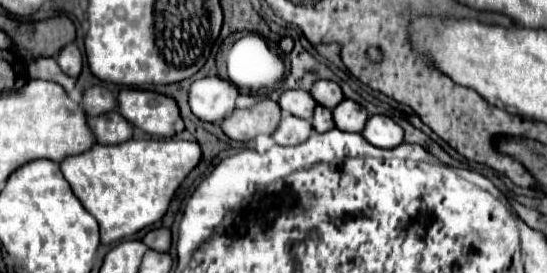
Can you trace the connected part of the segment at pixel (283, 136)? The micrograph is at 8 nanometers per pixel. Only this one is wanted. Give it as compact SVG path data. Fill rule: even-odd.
M283 116L279 122L279 128L271 134L271 138L281 146L295 146L307 140L307 136L313 132L309 120L299 120L295 116Z

